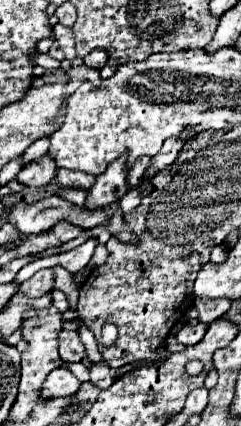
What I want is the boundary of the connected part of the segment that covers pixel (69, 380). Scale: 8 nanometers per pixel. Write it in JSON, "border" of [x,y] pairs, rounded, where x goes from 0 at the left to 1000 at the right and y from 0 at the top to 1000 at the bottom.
{"border":[[[253,859],[203,878],[187,892],[187,934],[237,934],[237,930],[303,930],[336,906],[336,892],[320,892],[311,878],[295,878],[286,864]]]}

